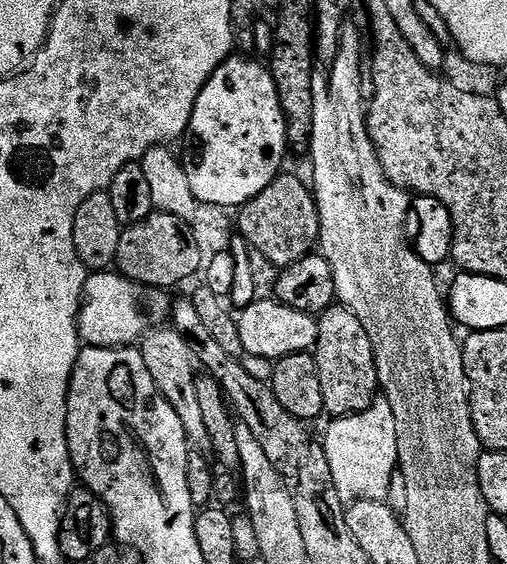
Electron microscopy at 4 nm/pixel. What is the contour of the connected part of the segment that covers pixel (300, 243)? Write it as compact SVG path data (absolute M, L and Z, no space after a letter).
M280 174L275 177L273 182L269 182L269 186L265 186L265 190L261 190L261 194L257 194L252 198L248 204L242 205L237 212L237 232L238 235L244 237L247 242L250 244L250 247L254 249L256 253L260 252L265 259L268 260L271 264L276 264L276 269L282 270L289 267L293 262L297 262L303 256L312 255L313 249L318 245L319 242L319 211L315 205L315 197L313 195L312 189L306 188L297 180L293 174Z

